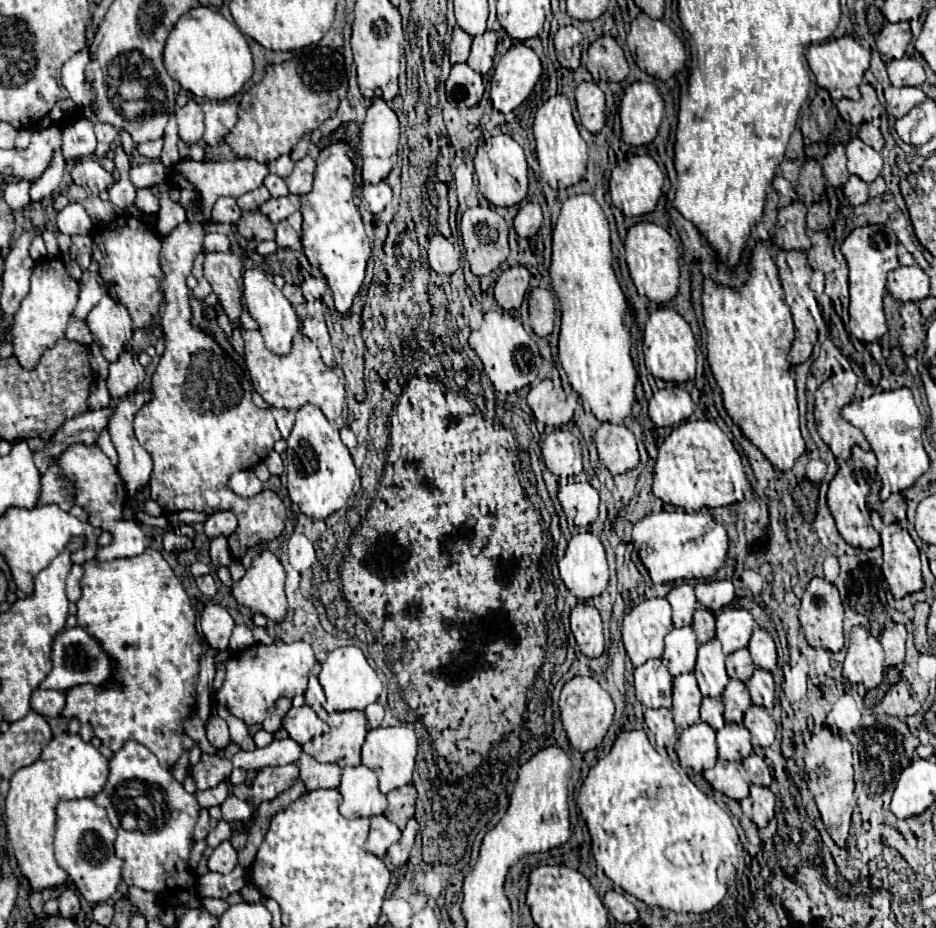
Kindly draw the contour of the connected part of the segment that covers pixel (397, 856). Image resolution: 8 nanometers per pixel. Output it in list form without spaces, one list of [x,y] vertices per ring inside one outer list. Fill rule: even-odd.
[[[411,819],[401,835],[401,839],[397,843],[393,843],[389,849],[387,849],[387,857],[391,859],[393,865],[405,865],[407,859],[409,859],[409,853],[411,853],[411,847],[413,847],[413,841],[415,841],[415,835],[419,831],[419,825],[415,819]]]

